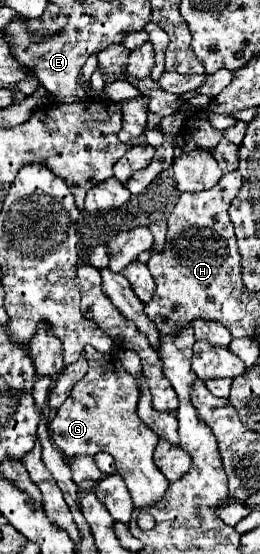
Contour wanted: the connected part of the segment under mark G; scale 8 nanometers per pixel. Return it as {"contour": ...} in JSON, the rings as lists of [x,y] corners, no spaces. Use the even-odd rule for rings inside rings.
{"contour":[[[85,347],[83,353],[89,369],[51,421],[51,439],[65,457],[95,455],[97,451],[113,455],[117,473],[127,483],[133,505],[151,507],[163,499],[169,483],[153,463],[159,437],[149,427],[143,427],[143,421],[137,417],[139,387],[135,377],[123,369],[117,355],[103,355],[93,347]]]}

